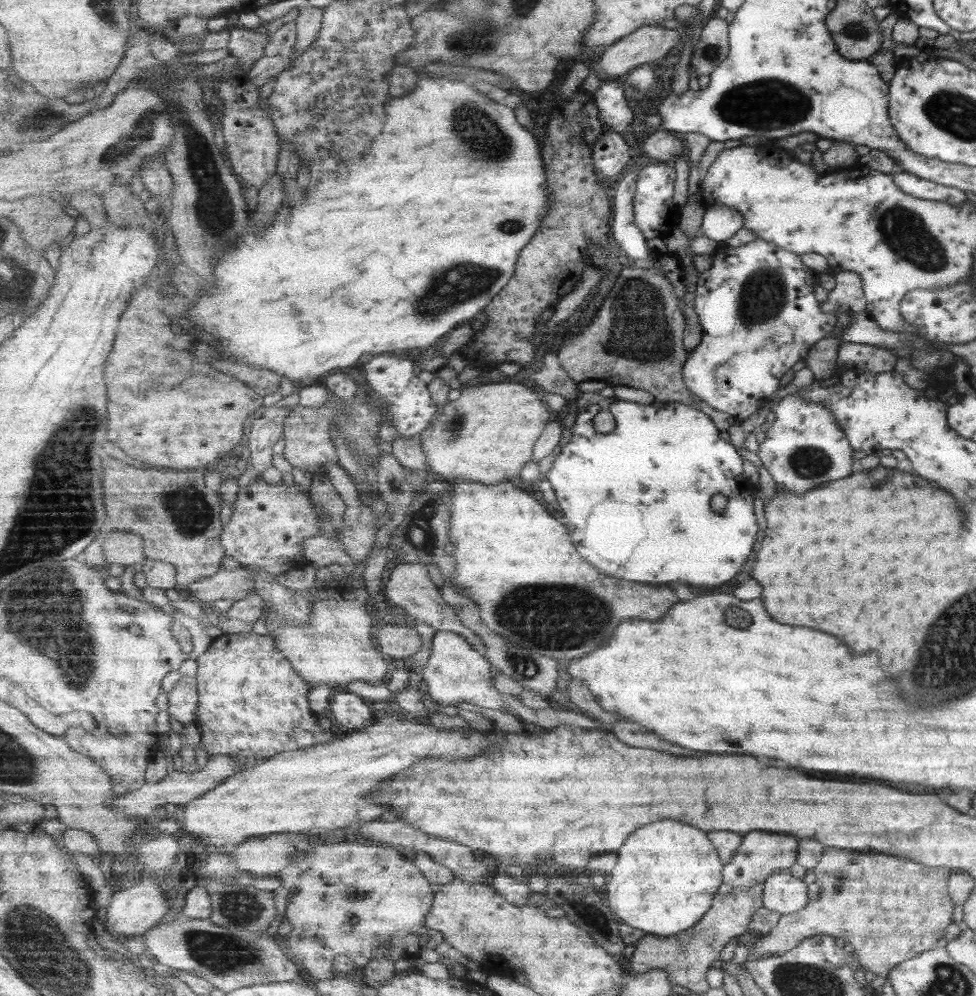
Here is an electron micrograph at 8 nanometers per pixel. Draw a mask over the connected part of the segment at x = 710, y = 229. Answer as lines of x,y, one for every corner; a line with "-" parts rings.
721,205
716,209
709,208
704,214
702,230
704,236
715,241
733,238
741,228
745,228
745,216
733,207

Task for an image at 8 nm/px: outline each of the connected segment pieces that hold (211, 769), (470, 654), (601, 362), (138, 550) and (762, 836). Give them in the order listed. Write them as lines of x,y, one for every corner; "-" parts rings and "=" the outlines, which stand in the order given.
211,755
206,765
201,769
183,768
177,771
174,770
156,783
145,783
137,790
129,790
125,794
118,794
116,799
112,801
112,806
116,811
145,820
150,814
154,813
157,807
164,804
185,806
192,800
201,798
201,796
217,788
221,782
225,782
229,776
237,774
237,772
239,772
239,766
237,766
237,761
233,760
232,756
=
440,630
440,631
435,632
435,636
432,640
432,654
430,655
430,658
428,659
427,664
422,669
419,670
419,673
421,673
421,675
423,676
424,682
428,684
428,693
431,696
431,698
435,699
442,706
451,706
451,704
456,706
457,704
459,704
459,702
469,702
469,703
478,705
480,707
491,708
493,710
501,710
501,708
505,708
505,711
501,711
501,712
506,712
507,714
511,714
511,716
513,716
514,718
519,720
521,723
527,722
531,725
536,725
540,728
549,729
549,730
555,729
555,727
559,727
561,725
579,726
580,728
583,728
585,730
587,730
587,729
588,730
602,730
602,731
605,730
605,726
603,726
603,724
599,723
599,721
597,721
596,719
593,719
589,716
586,716
583,713
582,714
575,714
575,712
573,712
573,711
566,711
566,710
559,709
555,705
552,705
551,707
547,707
544,709
537,710
536,708
531,708
530,706
527,706
520,699
519,696
513,696
511,694
503,694
503,693
499,692
499,690
497,690
497,688
495,688
495,676
492,673
492,664
489,662
489,659
486,659
477,650
475,650
475,648
472,648
471,644
469,644
469,642
467,642
467,640
465,640
465,638
463,638
463,636
459,636
459,634
457,634
456,632
451,632
451,631
446,631
446,630
=
655,267
624,268
609,295
581,333
565,340
557,353
557,360
566,374
577,384
588,380
604,381
606,384
631,386
646,390
656,398
657,403
683,403
712,417
713,422
721,431
728,431
737,420
726,412
714,409
698,394
695,394
684,381
684,367
690,357
685,343
684,332
688,327
686,316
680,309
680,300
674,293
674,286
666,274
=
107,529
100,537
106,565
115,562
126,568
146,559
144,540
138,534
=
751,831
744,839
737,855
729,864
724,865
724,883
738,887
752,887
755,883
763,883
775,871
788,869
796,862
799,851
799,840
783,833
767,831

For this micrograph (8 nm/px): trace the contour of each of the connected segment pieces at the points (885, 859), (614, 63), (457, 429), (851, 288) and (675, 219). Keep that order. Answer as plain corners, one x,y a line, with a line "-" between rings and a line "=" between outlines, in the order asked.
825,847
822,850
821,857
817,861
817,864
812,869
813,874
815,874
815,884
819,886
819,894
817,896
817,900
810,900
809,904
806,904
801,910
796,913
784,914
778,917
778,921
770,927
767,927
766,930
763,931
763,935
759,936
758,939
747,946
748,958
742,963
742,965
746,968
746,962
752,961
753,959
760,959
761,957
766,956
777,956
783,954
785,951
795,950
797,948
798,943
801,943
803,939
811,939
815,935
827,935
833,938
842,938
843,940
847,940
849,944
852,946
853,950
850,954
855,952
855,958
857,958
857,962
859,963
859,967
863,969
863,972
869,970
869,972
873,972
873,974
880,974
882,976
886,976
887,972
893,968
896,964
903,962
904,960
913,958
916,954
920,952
925,952
927,950
931,950
935,947
935,942
939,940
940,937
943,936
943,931
949,924
951,924
951,910
954,906
952,900
949,898
947,892
947,883
948,876
950,873
950,869
945,867
930,867
917,861
912,861
909,859
905,859
904,857
897,856
889,856
881,853
875,852
861,852
861,851
851,851
850,849
841,849
841,848
833,848
833,847
=
660,25
644,26
624,36
619,42
605,49
599,62
609,78
619,78
640,64
655,62
675,48
681,40
677,30
=
515,382
481,386
469,383
463,386
460,398
439,407
432,426
421,435
429,466
439,477
449,481
467,480
494,485
519,478
523,466
533,458
533,450
541,432
551,421
550,408
545,406
543,398
537,396
538,392
533,392
531,388
=
840,270
834,274
834,280
835,286
828,292
826,299
818,304
819,310
829,312
835,317
838,310
848,315
864,310
866,302
859,275
=
670,162
649,163
641,169
636,184
634,211
637,227
647,239
668,237
671,231
679,226
681,209
673,202
675,178
677,172

